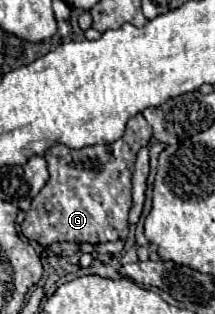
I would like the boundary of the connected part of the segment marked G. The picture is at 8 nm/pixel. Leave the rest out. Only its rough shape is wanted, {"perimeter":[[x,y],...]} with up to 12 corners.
{"perimeter":[[134,115],[114,143],[44,153],[50,179],[24,237],[126,239],[136,153],[152,127]]}

